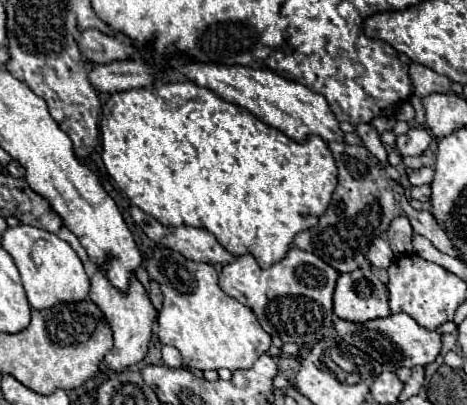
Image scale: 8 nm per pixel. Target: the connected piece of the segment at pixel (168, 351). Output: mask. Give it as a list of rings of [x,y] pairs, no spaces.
[[[164,345],[162,347],[162,359],[164,359],[164,363],[168,367],[182,367],[182,355],[180,355],[180,351],[176,347]]]

